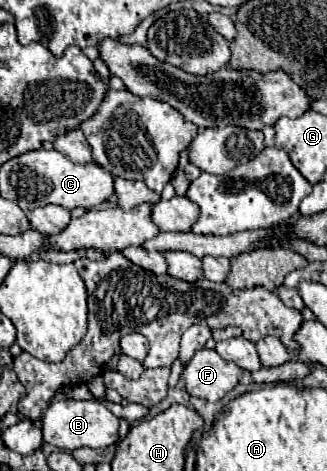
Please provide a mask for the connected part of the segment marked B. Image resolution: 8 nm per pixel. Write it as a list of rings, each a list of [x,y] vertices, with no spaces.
[[[59,400],[51,402],[43,416],[43,440],[59,450],[75,450],[81,446],[107,448],[119,440],[119,418],[101,402]]]

